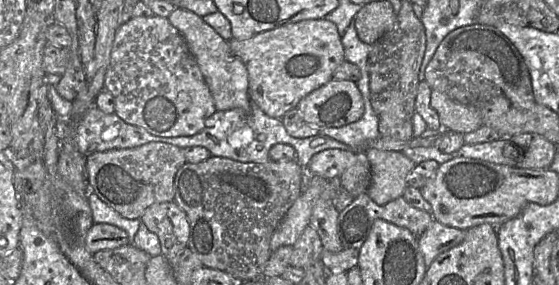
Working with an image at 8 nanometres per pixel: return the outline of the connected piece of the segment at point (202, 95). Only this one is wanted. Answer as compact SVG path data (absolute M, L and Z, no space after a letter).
M132 17L117 29L104 89L115 99L115 113L130 125L162 137L193 136L216 111L214 100L201 70L183 36L167 18Z

